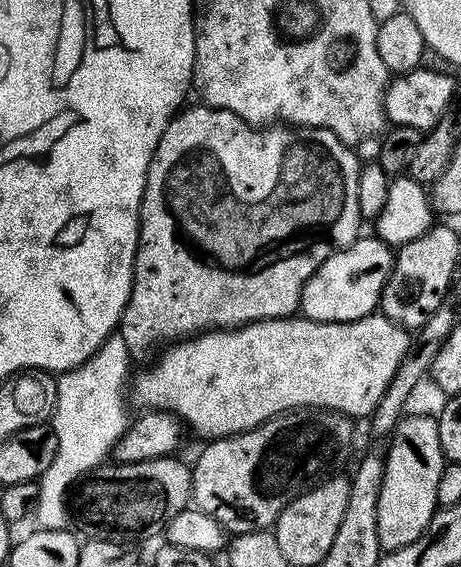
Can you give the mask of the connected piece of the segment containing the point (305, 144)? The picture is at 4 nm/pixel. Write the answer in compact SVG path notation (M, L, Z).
M190 106L184 107L171 117L171 121L165 126L165 130L161 134L161 142L157 142L157 150L153 154L153 158L147 167L147 181L145 182L145 190L143 191L143 201L139 207L139 249L135 255L135 277L131 283L131 297L127 299L127 308L123 312L123 318L120 320L117 329L122 338L125 338L125 344L128 347L130 355L135 358L145 355L158 340L167 340L163 342L175 342L180 338L187 338L192 334L198 334L208 330L238 328L245 324L252 324L255 320L281 320L294 317L299 308L299 299L303 293L305 282L318 270L321 266L321 262L328 260L334 252L348 248L354 240L360 239L361 236L361 231L359 232L361 217L359 214L359 199L357 198L357 182L359 181L361 161L355 156L355 149L352 145L341 142L341 138L337 138L337 134L333 134L328 128L301 128L282 122L276 122L270 126L256 126L245 122L237 114L233 114L229 110L208 108L206 106L198 107L199 108L190 108Z

